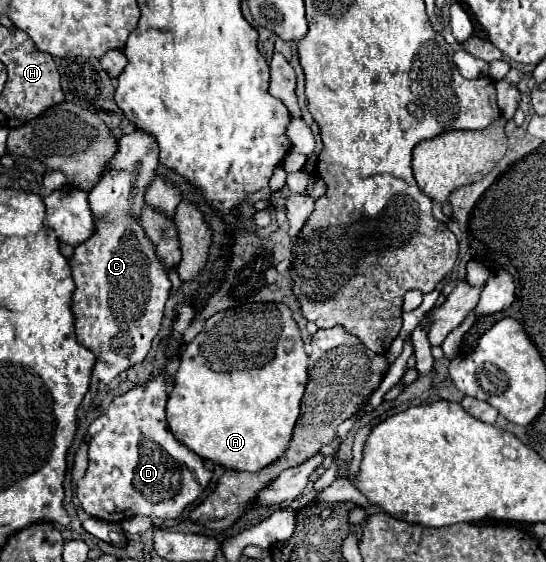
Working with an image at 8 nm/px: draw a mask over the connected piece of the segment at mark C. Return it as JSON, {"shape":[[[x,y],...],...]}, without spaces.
{"shape":[[[136,128],[126,134],[118,142],[118,154],[108,164],[104,178],[96,188],[90,190],[92,212],[96,214],[96,234],[74,248],[74,256],[68,260],[74,276],[76,290],[72,294],[72,314],[76,326],[76,338],[82,346],[94,352],[96,366],[94,376],[100,382],[112,382],[120,376],[120,372],[132,368],[142,362],[150,350],[152,338],[160,330],[160,320],[164,316],[164,304],[170,294],[170,280],[154,256],[154,246],[148,242],[144,230],[140,230],[136,216],[140,214],[140,206],[144,204],[144,190],[152,182],[154,172],[158,168],[158,144],[152,134]]]}

